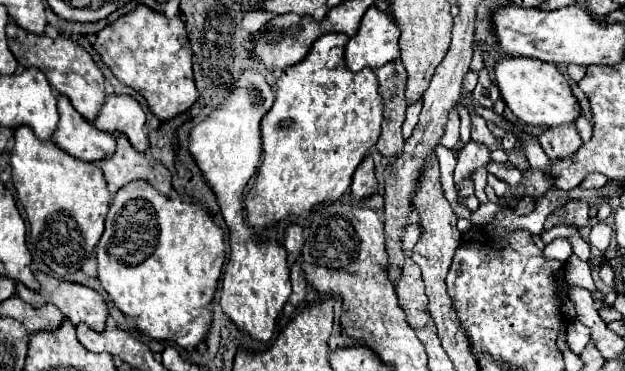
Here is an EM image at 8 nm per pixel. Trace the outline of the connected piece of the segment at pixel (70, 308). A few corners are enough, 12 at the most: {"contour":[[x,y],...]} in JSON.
{"contour":[[40,274],[40,292],[16,284],[32,308],[54,304],[78,326],[104,332],[108,306],[82,284]]}

